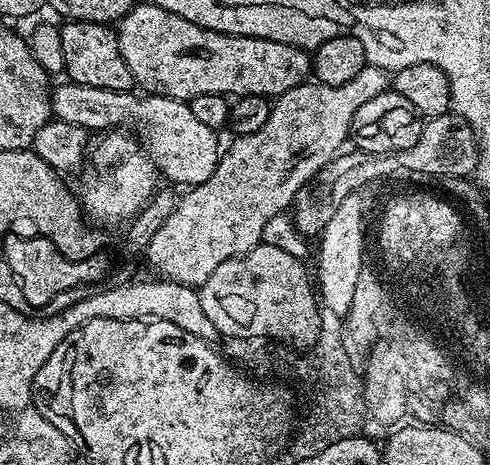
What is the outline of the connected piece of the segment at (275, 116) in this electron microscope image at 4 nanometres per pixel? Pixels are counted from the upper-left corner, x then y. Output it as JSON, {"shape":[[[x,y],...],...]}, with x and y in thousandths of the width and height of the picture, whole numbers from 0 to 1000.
{"shape":[[[747,140],[706,183],[676,187],[622,174],[561,206],[547,232],[543,269],[527,286],[480,292],[451,331],[437,372],[402,402],[378,409],[361,447],[306,510],[298,553],[318,581],[312,585],[404,622],[453,561],[518,535],[533,523],[551,471],[582,460],[608,406],[686,340],[702,305],[712,305],[722,243],[794,187],[794,155]]]}

